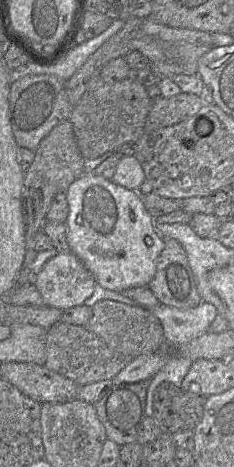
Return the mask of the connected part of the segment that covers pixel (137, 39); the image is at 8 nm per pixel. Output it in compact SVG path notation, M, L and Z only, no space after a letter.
M129 17L125 20L124 26L121 30L119 30L117 33L115 33L113 36L111 36L109 39L107 39L88 59L87 61L69 78L65 81L65 90L67 94L67 98L72 106L75 106L79 100L81 99L82 95L84 94L86 90L87 83L90 81L91 78L93 78L96 75L99 75L100 70L111 60L118 58L118 57L125 57L129 52L131 51L138 51L141 54L143 54L148 60L149 64L151 65L152 69L160 75L160 77L168 77L171 78L175 75L179 74L197 74L197 67L198 67L198 61L201 56L203 56L205 53L210 51L212 47L218 47L213 46L211 33L196 29L187 29L187 28L172 28L169 26L166 26L164 24L157 23L153 21L150 17L146 18L139 18L139 17Z

